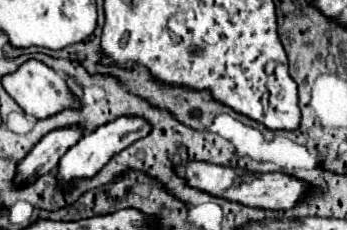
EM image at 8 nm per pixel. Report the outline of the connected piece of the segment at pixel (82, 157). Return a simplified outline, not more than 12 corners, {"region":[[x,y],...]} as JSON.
{"region":[[121,115],[85,133],[57,165],[61,185],[93,177],[117,151],[151,133]]}

